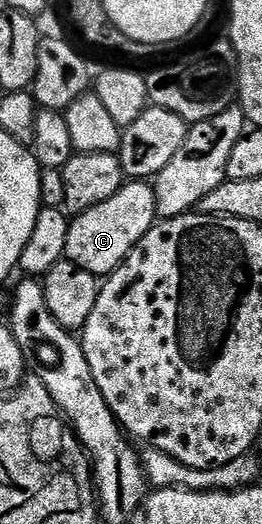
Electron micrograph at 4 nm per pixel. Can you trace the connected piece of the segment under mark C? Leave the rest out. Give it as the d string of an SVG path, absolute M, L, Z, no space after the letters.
M129 180L103 204L87 208L87 212L76 215L69 223L65 258L87 268L87 272L98 276L114 274L127 260L127 256L147 236L147 232L158 221L157 201L152 185L145 180Z

